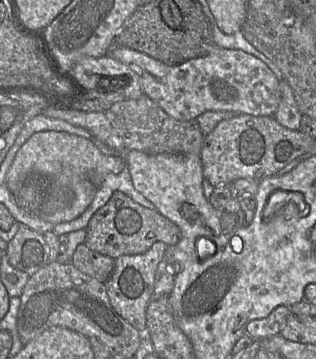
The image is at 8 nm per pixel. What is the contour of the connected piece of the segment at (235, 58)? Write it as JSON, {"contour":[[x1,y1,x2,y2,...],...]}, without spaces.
{"contour":[[115,44,107,55,130,67,138,75,143,95,179,121,194,120,210,110,273,116,279,106,279,80,265,63,242,50,225,49,214,44,206,55,178,65,168,65,142,52]]}

